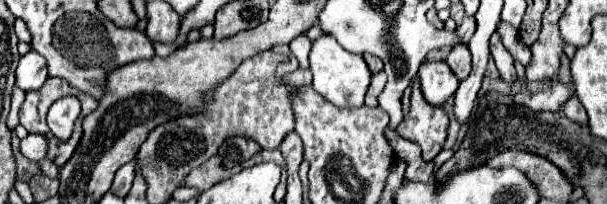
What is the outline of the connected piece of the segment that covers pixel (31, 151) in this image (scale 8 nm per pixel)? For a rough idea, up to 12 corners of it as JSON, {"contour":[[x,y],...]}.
{"contour":[[29,134],[21,140],[21,152],[41,162],[47,152],[45,136]]}

